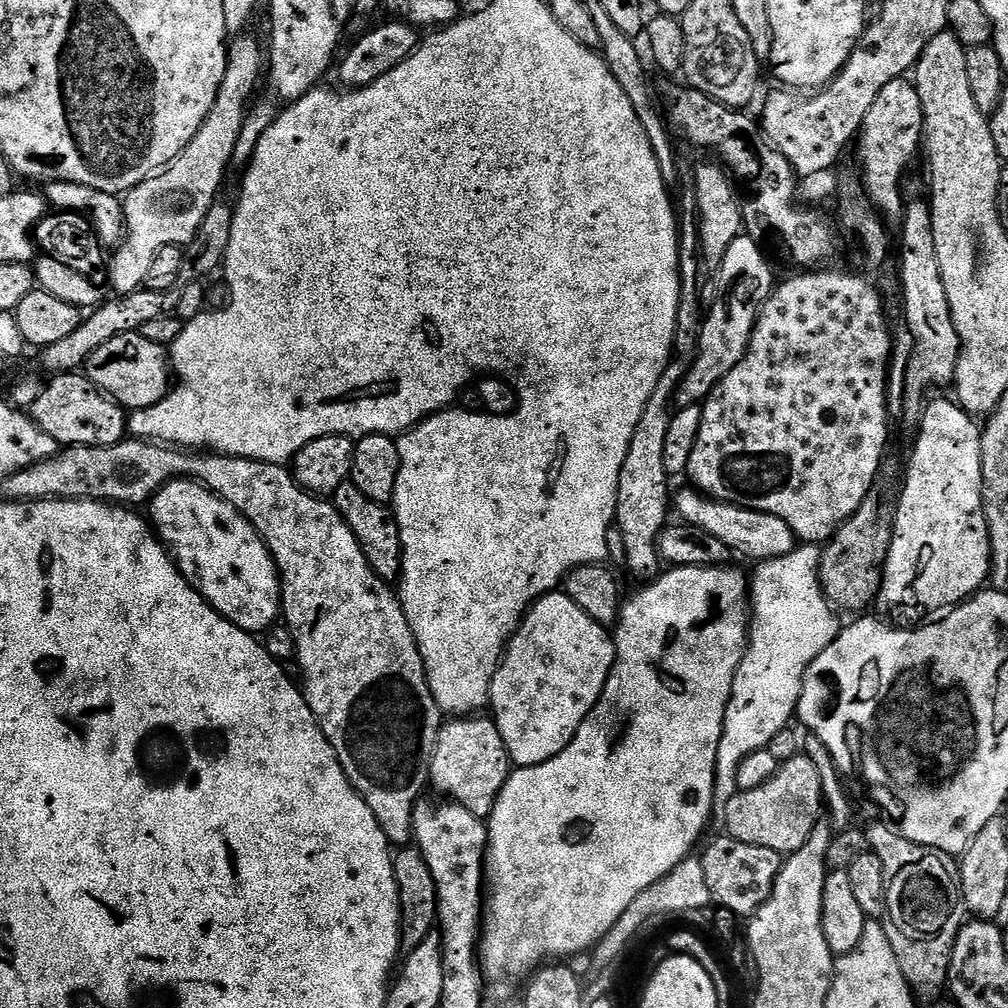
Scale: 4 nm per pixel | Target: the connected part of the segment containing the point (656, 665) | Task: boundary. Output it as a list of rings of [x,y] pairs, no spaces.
[[[717,566],[714,568],[674,568],[669,567],[667,571],[656,577],[655,580],[645,583],[641,592],[636,592],[632,597],[625,599],[620,605],[620,619],[614,625],[614,639],[616,642],[616,661],[612,667],[610,678],[606,682],[604,692],[600,695],[600,700],[594,706],[594,710],[590,710],[590,714],[586,718],[586,722],[582,722],[582,726],[578,730],[578,734],[570,742],[570,746],[566,746],[566,750],[562,750],[562,754],[558,754],[554,758],[550,758],[550,762],[542,762],[533,768],[516,768],[512,775],[508,777],[506,786],[498,794],[498,802],[494,806],[491,816],[487,817],[488,826],[488,855],[484,861],[484,874],[486,877],[486,903],[484,906],[484,923],[482,925],[482,935],[480,937],[480,966],[489,981],[492,980],[520,980],[523,976],[531,977],[541,966],[547,965],[549,962],[555,961],[557,958],[568,958],[564,956],[576,956],[579,952],[587,953],[596,947],[596,944],[610,930],[610,926],[614,926],[614,922],[618,922],[618,918],[622,918],[626,906],[630,906],[630,902],[634,902],[634,898],[638,898],[638,894],[642,894],[642,890],[646,890],[650,886],[654,886],[654,882],[658,882],[664,876],[670,874],[670,870],[674,870],[674,866],[678,866],[689,856],[693,855],[696,843],[700,840],[700,835],[704,832],[704,827],[708,824],[708,819],[714,813],[714,786],[716,785],[716,759],[718,758],[718,742],[722,742],[722,734],[724,733],[724,723],[726,722],[726,706],[730,702],[730,694],[734,686],[734,678],[738,674],[738,666],[746,659],[748,651],[748,629],[750,627],[750,580],[747,575],[744,576],[738,569],[733,566]]]

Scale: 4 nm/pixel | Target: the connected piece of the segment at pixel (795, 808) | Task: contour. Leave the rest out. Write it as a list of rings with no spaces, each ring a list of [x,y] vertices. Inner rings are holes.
[[[807,754],[795,756],[792,760],[785,760],[780,765],[780,769],[774,774],[774,778],[770,778],[770,782],[764,782],[762,786],[758,786],[755,790],[746,790],[745,792],[737,791],[734,798],[730,798],[730,802],[722,809],[722,816],[724,816],[724,824],[726,827],[727,835],[733,836],[738,842],[746,842],[750,846],[766,846],[766,850],[774,850],[781,854],[791,854],[802,850],[802,846],[806,846],[808,839],[814,834],[814,826],[821,823],[822,816],[820,810],[825,807],[824,800],[824,787],[822,786],[822,768],[819,768],[814,761],[811,760]]]

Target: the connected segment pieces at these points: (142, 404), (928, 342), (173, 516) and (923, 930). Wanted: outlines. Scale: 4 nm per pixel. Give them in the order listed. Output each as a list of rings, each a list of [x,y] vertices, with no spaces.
[[[139,332],[118,334],[118,338],[110,338],[106,346],[98,346],[98,350],[90,354],[86,375],[96,388],[126,410],[149,408],[170,391],[170,352],[165,345],[150,342],[150,338]]]
[[[909,199],[904,206],[904,215],[899,221],[898,227],[900,227],[900,292],[904,295],[904,320],[908,323],[908,332],[912,335],[912,356],[907,357],[908,369],[906,370],[906,378],[904,379],[904,406],[903,411],[909,412],[912,418],[919,417],[922,411],[922,405],[925,403],[927,394],[931,388],[944,388],[953,383],[956,379],[956,362],[958,360],[958,354],[960,352],[960,339],[958,338],[956,331],[954,330],[954,324],[952,322],[952,315],[950,314],[950,304],[946,298],[946,286],[942,286],[942,270],[938,266],[938,249],[934,247],[934,226],[932,225],[932,206],[927,199],[924,200],[912,200]]]
[[[181,478],[171,480],[166,486],[159,488],[150,501],[151,508],[150,524],[160,537],[160,543],[175,560],[176,569],[211,604],[214,611],[222,614],[242,631],[253,634],[269,631],[281,619],[280,572],[274,558],[264,545],[264,539],[257,534],[256,527],[234,506],[230,506],[230,502],[214,495],[205,484]]]
[[[875,822],[867,825],[868,846],[878,854],[884,863],[884,872],[888,878],[888,911],[883,921],[886,934],[890,938],[890,946],[894,946],[894,954],[898,958],[898,966],[902,966],[902,974],[912,988],[917,1001],[932,1004],[940,995],[945,995],[948,987],[948,971],[950,958],[954,950],[954,942],[960,933],[960,927],[966,922],[966,912],[962,907],[960,895],[960,866],[953,853],[943,852],[937,848],[927,848],[925,844],[916,844],[913,840],[900,837],[890,826]]]

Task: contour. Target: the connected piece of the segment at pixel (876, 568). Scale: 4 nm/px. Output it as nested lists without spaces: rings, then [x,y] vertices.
[[[876,494],[867,496],[862,502],[862,506],[858,506],[858,510],[853,516],[836,529],[836,533],[832,535],[831,540],[827,544],[823,545],[820,553],[820,584],[824,588],[824,597],[837,610],[843,610],[845,608],[848,612],[856,612],[852,614],[863,613],[867,609],[864,607],[867,604],[869,607],[875,601],[876,595],[880,592],[880,577],[884,567],[884,560],[888,556],[890,542],[892,541],[894,512],[889,505],[887,508],[879,500],[878,496]]]

